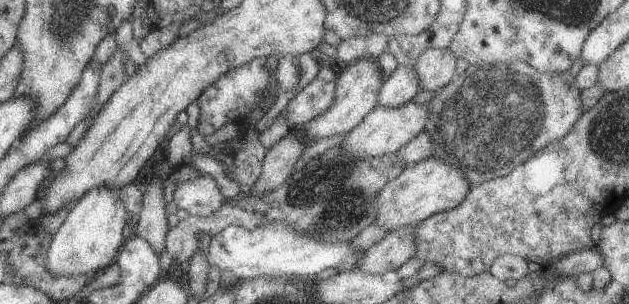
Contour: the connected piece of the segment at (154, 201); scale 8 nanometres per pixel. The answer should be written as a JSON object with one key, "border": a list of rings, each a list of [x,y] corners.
{"border":[[[155,175],[147,185],[143,193],[143,208],[133,232],[134,235],[145,239],[159,256],[164,251],[166,234],[170,230],[162,181],[160,176]]]}

